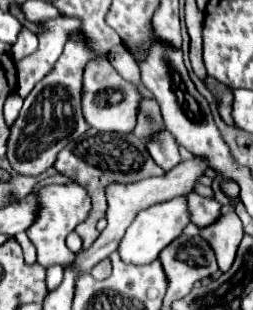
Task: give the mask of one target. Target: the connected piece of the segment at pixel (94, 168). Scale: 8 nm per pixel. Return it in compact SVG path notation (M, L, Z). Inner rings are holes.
M89 129L75 145L67 145L55 163L55 169L73 179L75 183L83 185L93 199L93 209L91 209L91 217L81 223L75 231L81 235L83 239L83 251L89 249L93 245L93 241L99 237L99 231L95 229L95 223L103 217L105 209L107 209L107 201L103 197L103 189L109 183L129 183L129 181L139 181L145 177L153 177L153 175L163 175L165 171L151 159L151 155L145 149L145 143L135 137L133 133L101 133L97 129Z

